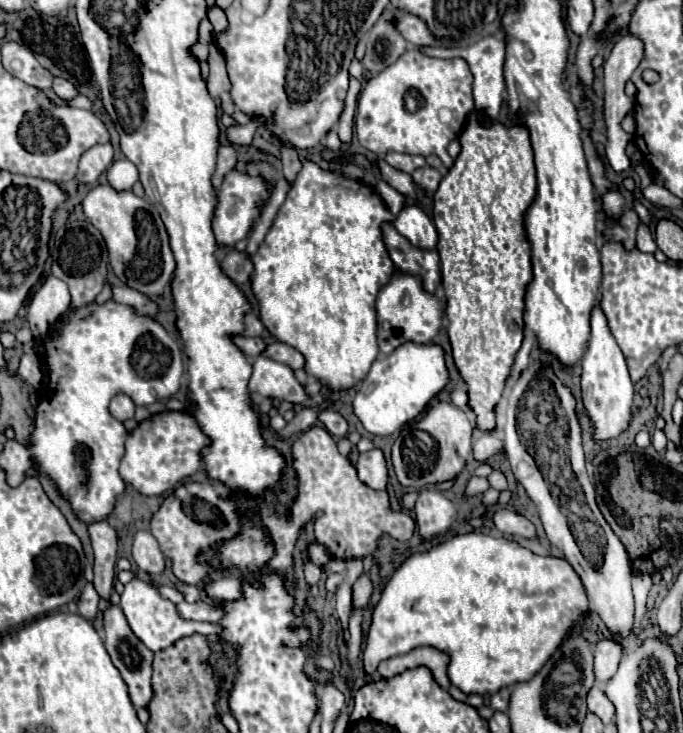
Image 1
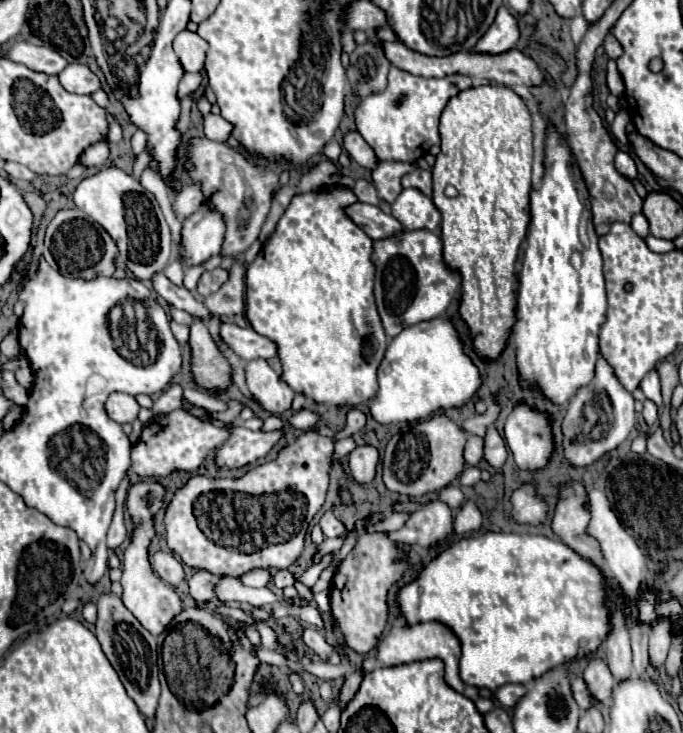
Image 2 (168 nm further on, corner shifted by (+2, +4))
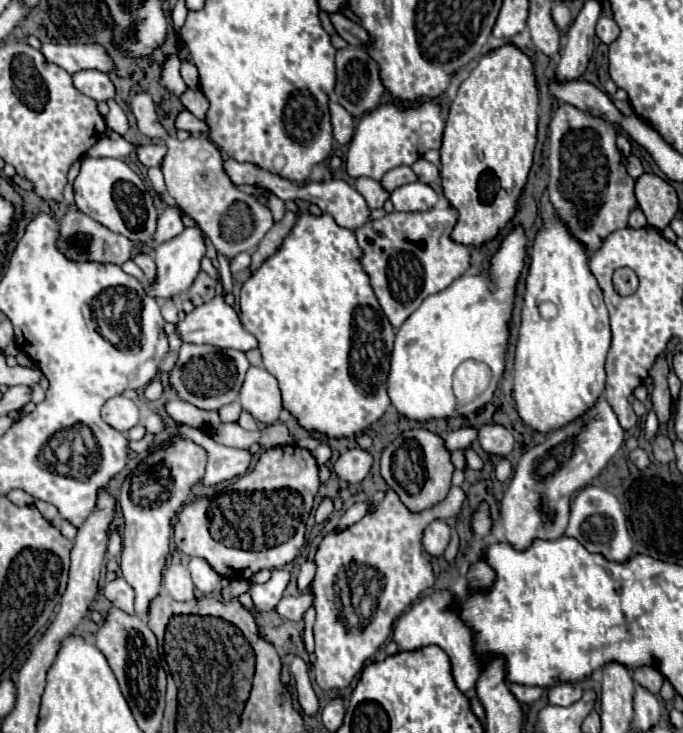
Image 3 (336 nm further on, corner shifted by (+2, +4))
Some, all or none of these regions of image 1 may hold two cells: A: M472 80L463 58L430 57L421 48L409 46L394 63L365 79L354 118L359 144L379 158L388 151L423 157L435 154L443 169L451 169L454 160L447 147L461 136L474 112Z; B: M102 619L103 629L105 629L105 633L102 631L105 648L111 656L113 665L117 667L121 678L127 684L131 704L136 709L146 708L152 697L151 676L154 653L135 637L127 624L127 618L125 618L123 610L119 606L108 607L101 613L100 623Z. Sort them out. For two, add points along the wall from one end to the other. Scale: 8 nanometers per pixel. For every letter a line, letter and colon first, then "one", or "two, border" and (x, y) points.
A: one
B: one

